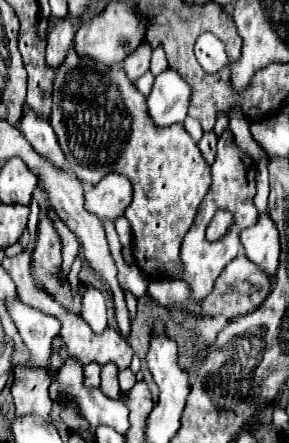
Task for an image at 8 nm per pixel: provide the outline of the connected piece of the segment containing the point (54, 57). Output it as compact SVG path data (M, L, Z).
M68 17L58 19L54 29L48 33L48 47L46 47L46 61L52 69L56 69L60 61L64 61L64 53L68 51L72 39L74 39L74 29L70 19Z

